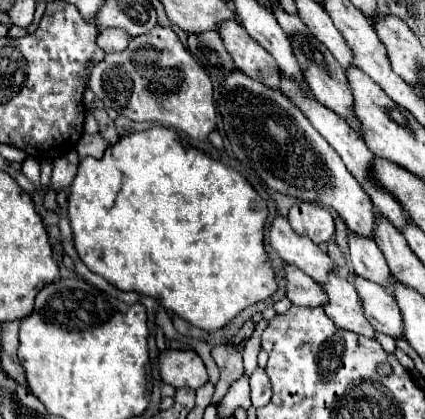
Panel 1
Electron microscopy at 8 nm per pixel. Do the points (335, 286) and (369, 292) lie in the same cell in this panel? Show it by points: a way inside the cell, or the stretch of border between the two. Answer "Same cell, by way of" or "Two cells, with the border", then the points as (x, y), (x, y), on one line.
Two cells, with the border (350, 277), (353, 288), (359, 297), (364, 315), (371, 322), (375, 332)

